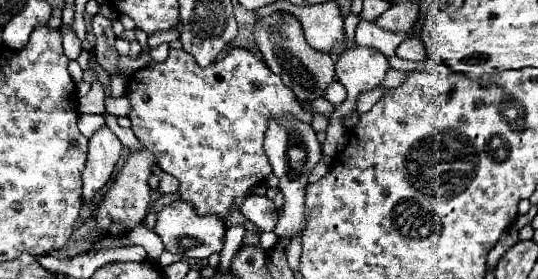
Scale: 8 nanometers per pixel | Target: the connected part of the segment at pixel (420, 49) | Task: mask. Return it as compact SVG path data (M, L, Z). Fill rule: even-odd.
M414 36L414 38L408 38L406 42L402 42L396 50L396 56L404 58L404 60L410 60L410 62L420 62L426 58L426 52L424 52L424 44L420 44L420 40Z

